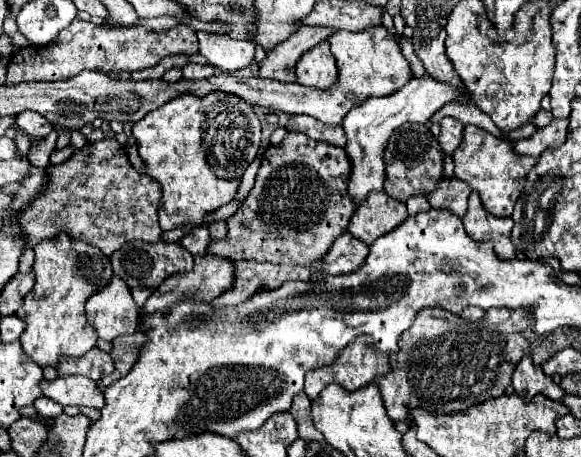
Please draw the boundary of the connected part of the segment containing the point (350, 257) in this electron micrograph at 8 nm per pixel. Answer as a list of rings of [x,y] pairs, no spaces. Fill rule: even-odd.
[[[343,233],[331,245],[331,251],[325,255],[325,273],[341,275],[357,271],[369,255],[369,245],[355,239],[351,233]]]

